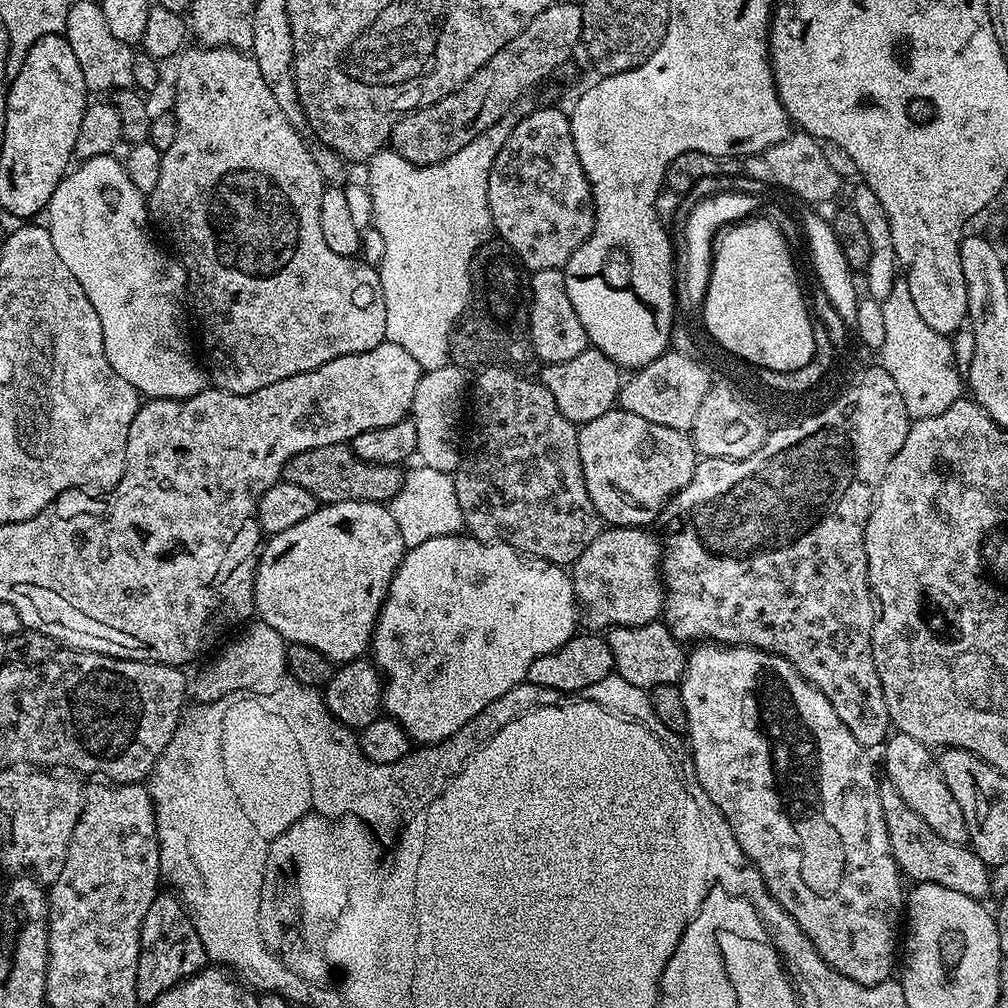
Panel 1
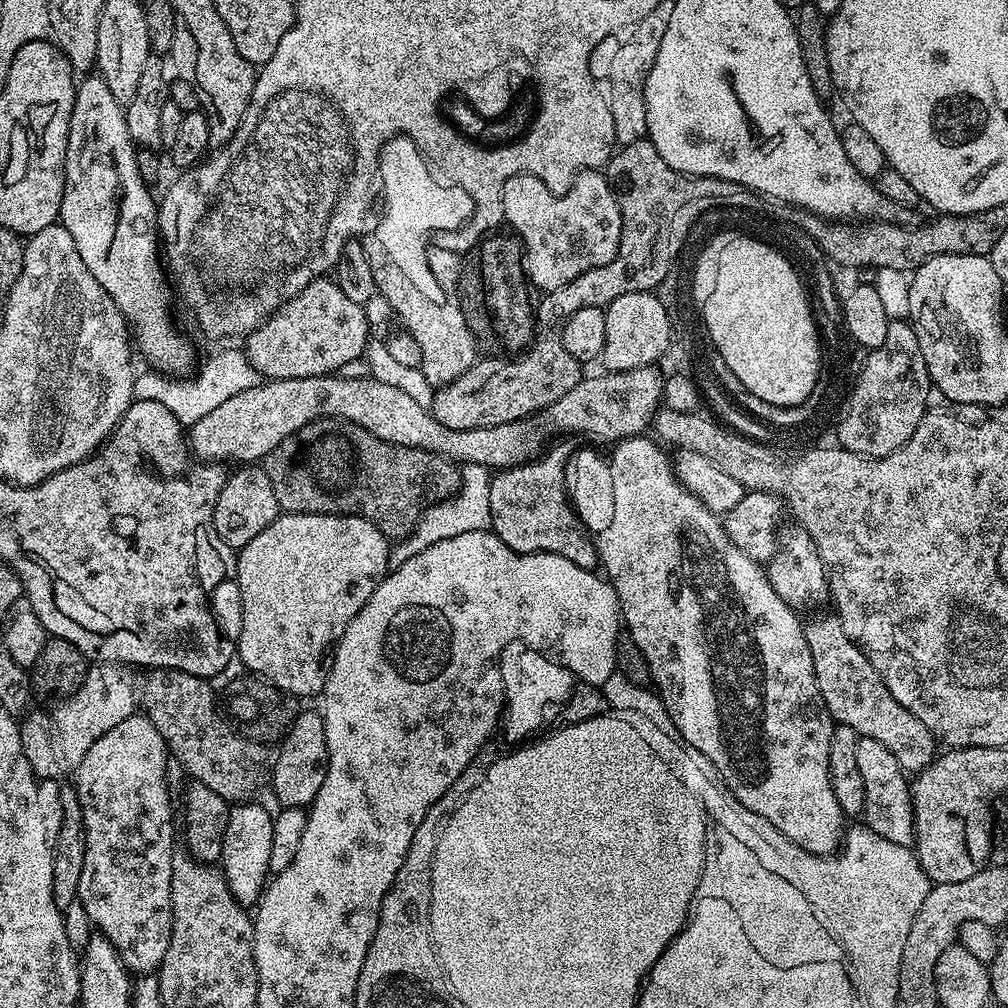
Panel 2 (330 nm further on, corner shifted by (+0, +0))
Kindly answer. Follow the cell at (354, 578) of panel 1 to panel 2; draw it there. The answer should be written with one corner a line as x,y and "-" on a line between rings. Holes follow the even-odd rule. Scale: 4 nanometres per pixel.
297,512
277,516
273,524
266,526
266,530
262,530
262,534
258,534
258,538
254,538
254,542
250,542
245,548
239,549
236,556
234,580
236,576
236,584
240,587
240,644
238,640
238,660
241,660
248,667
245,669
249,673
259,674
263,679
270,681
276,688
280,688
284,692
290,692
297,698
312,696
315,692
316,695
323,693
324,679
328,676
326,661
329,659
330,653
335,649
336,643
342,638
346,626
350,626
354,614
358,614
358,610
362,610
362,606
366,606
370,594
374,594
374,590
389,571
389,551
390,541
388,537
382,535
378,530
378,526
366,522
366,518
298,514

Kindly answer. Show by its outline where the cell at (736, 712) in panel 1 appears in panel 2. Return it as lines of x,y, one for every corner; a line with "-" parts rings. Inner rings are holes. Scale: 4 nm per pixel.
641,434
639,436
631,436
625,440
619,441
615,445
616,448
610,455
608,460
611,477
614,480
614,501
615,511
614,520
610,522
610,526
607,526
606,530
595,533
594,539
596,541
596,555
598,557
599,567
602,569
603,575
606,577
609,584
618,594
620,599
620,614
622,617
622,624
626,631
632,635
634,642
638,642
638,650
642,650
642,654
646,654
646,662
650,666
650,674
652,675
652,684
654,685
655,691
658,693
660,701
666,706
666,710
670,714
670,718
674,722
676,732
679,739
683,743
694,746
705,756
719,779
722,781
725,788
728,789
732,797
735,798
738,803
744,808
749,808
754,814
762,814
762,818
766,818
766,822
770,822
770,826
774,826
778,830
782,830
782,834
786,834
786,838
790,838
790,842
794,842
798,846
802,846
802,850
807,852
813,852
819,856
830,856
833,855
841,847
842,841
846,835
846,817
842,806
838,804
838,798
834,796
834,786
832,785
832,779
830,778
830,738
832,737
832,729
834,727
834,721
831,714
828,712
828,707
824,704
822,694
818,690
818,682
816,681
816,675
814,674
814,658
810,658
810,646
806,646
806,634
804,633
804,624
802,620
799,620
797,609
791,608
786,602
782,602
782,598
778,598
778,594
774,592
774,586
768,581
768,573
761,565
757,564
755,560
750,559
746,554
742,554
742,550
738,550
738,546
734,546
734,542
730,542
728,532
724,529
723,519
717,513
711,512
702,501
700,501
694,493
689,490
682,481
676,477
676,469
674,467
674,460
671,455
667,456
663,452
665,449
661,447
659,443
651,435

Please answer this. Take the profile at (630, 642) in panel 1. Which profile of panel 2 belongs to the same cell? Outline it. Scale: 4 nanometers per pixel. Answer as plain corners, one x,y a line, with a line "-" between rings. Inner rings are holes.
571,439
557,440
560,441
553,448
551,445
536,459
493,475
490,482
491,531
515,552
549,552
570,558
583,568
595,569
598,564
596,541
569,499
566,465
573,459
574,447
568,441

